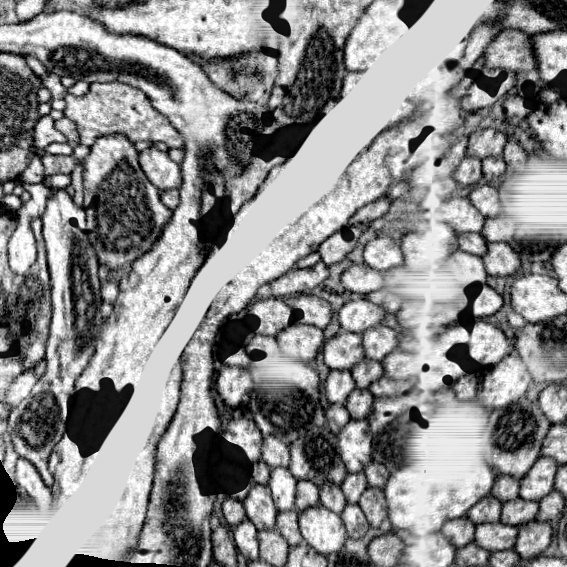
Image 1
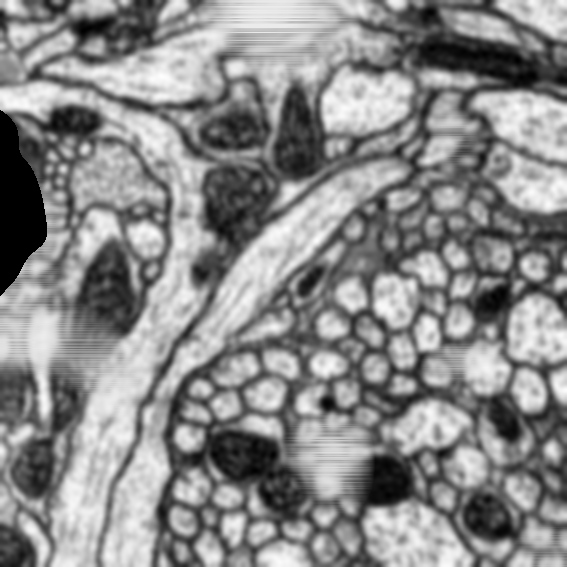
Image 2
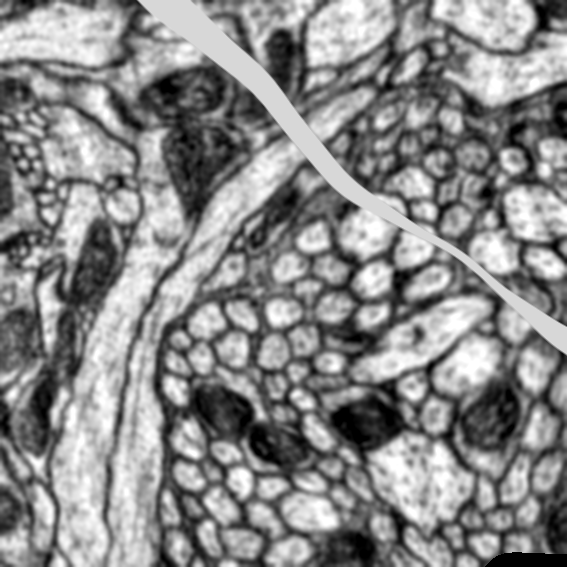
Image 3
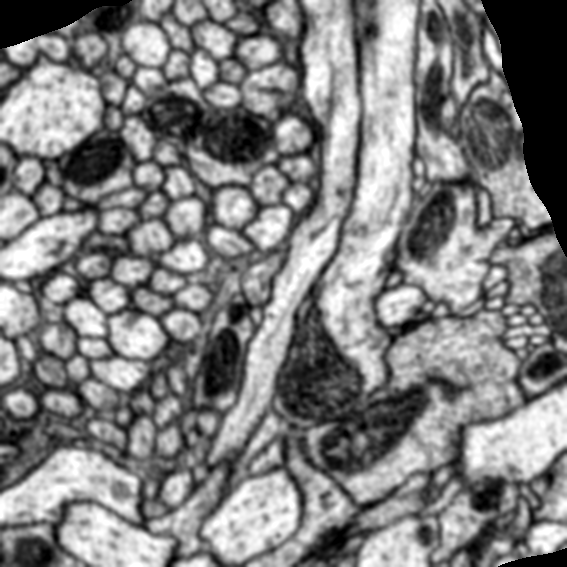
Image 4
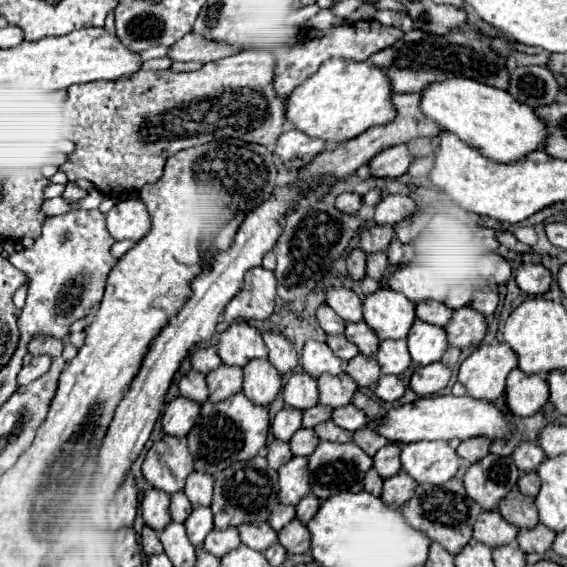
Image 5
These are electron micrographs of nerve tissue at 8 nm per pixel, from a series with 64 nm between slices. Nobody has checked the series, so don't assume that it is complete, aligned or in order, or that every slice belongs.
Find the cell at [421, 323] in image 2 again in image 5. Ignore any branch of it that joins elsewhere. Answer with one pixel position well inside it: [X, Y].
[427, 345]

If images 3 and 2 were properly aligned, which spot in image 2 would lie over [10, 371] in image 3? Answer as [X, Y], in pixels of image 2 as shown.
[8, 425]

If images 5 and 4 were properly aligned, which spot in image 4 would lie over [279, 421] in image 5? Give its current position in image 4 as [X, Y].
[183, 181]

